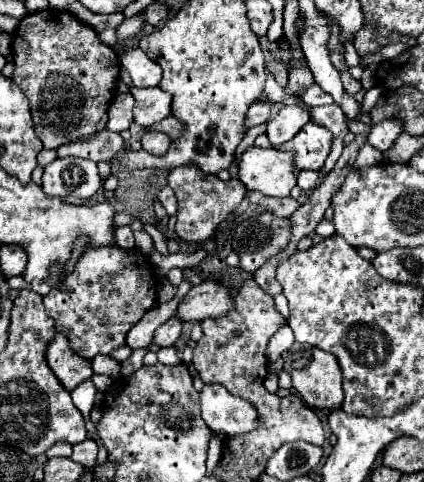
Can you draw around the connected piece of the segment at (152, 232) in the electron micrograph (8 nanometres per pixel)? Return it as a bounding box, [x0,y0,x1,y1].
[144,224,169,256]

